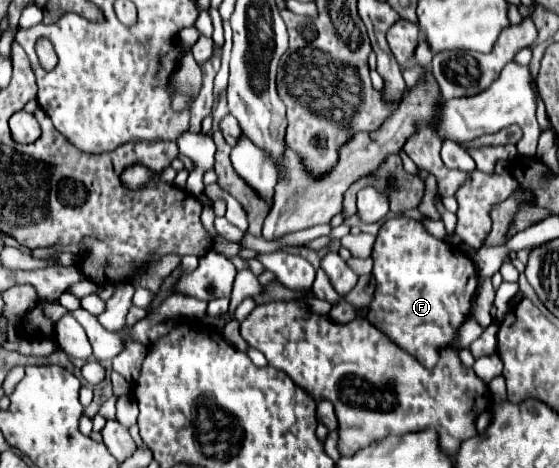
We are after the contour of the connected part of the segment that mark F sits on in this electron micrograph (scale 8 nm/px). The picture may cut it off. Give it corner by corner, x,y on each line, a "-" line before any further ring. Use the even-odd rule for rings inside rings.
406,217
388,219
374,243
372,275
376,291
366,319
424,367
434,367
444,349
458,347
458,331
468,321
472,309
476,289
470,289
468,295
466,287
468,281
476,283
478,275
472,259
464,261
460,253
464,253
460,247
446,245
446,241
432,237
418,221

